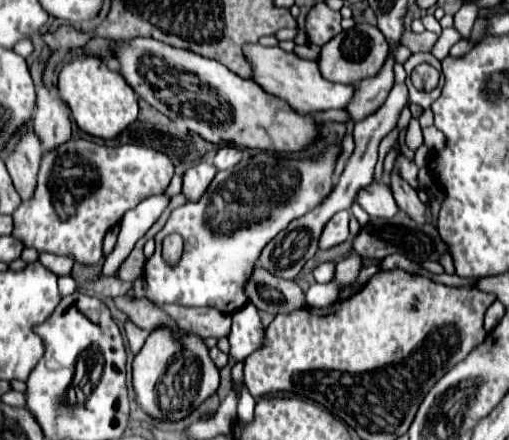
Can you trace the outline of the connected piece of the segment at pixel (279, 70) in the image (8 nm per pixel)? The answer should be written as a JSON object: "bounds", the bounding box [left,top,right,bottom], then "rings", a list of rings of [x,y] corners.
{"bounds":[245,44,357,114],"rings":[[[249,44],[249,46],[245,46],[245,56],[253,66],[253,72],[255,72],[253,80],[269,94],[275,94],[275,96],[287,100],[291,104],[291,108],[299,114],[315,114],[315,112],[325,112],[331,108],[345,110],[355,96],[357,84],[329,82],[321,76],[317,62],[299,58],[297,54],[285,52],[279,46],[267,48],[261,44]]]}

